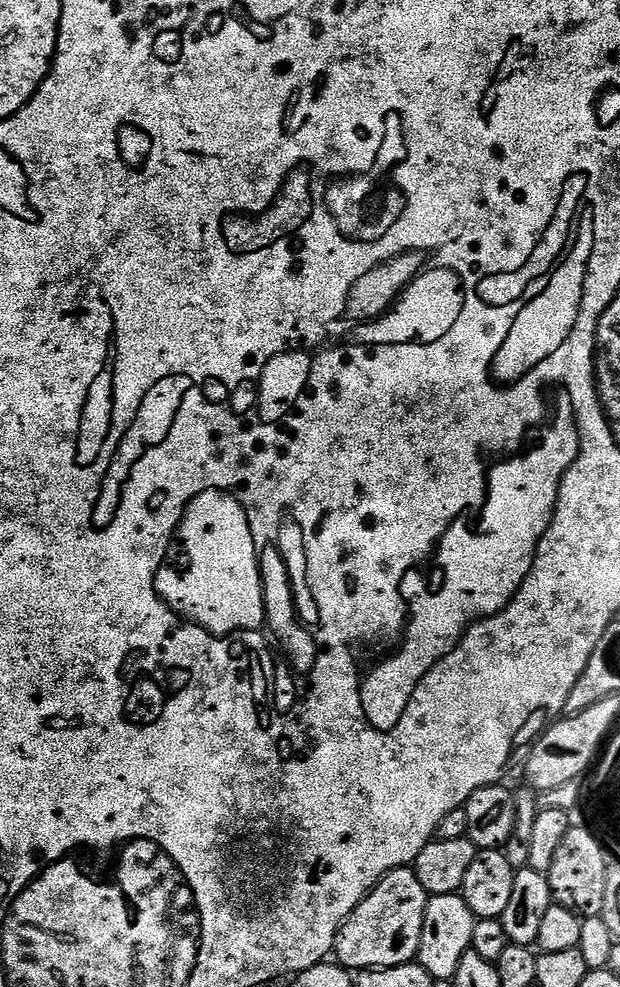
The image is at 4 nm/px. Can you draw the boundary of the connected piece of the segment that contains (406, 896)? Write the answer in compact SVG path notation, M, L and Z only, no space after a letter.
M411 867L395 868L382 877L368 897L350 913L348 921L340 926L340 933L336 935L335 959L349 970L413 963L420 951L429 899L428 891L422 882L418 882Z

